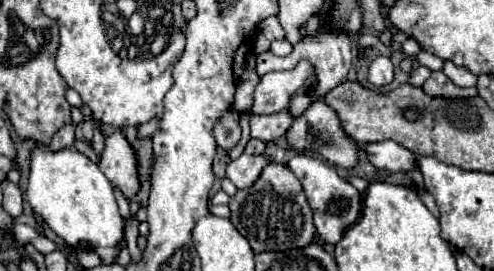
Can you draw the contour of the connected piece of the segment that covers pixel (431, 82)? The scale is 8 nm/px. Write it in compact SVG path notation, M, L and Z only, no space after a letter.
M441 71L431 73L431 77L423 85L423 91L429 97L443 97L443 99L461 99L461 97L475 97L477 95L475 87L471 87L471 89L457 87Z

